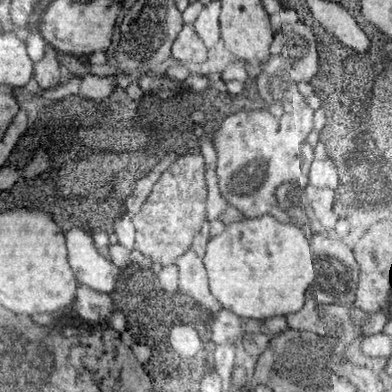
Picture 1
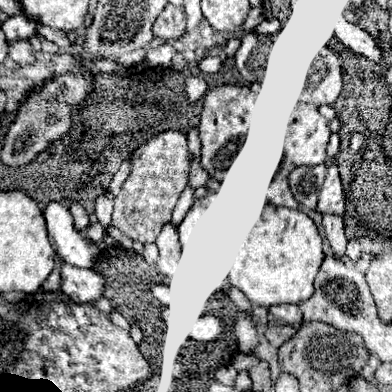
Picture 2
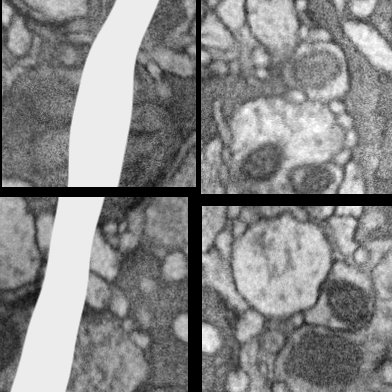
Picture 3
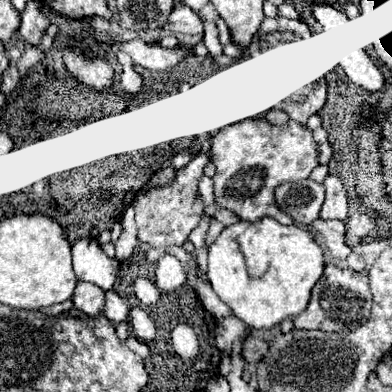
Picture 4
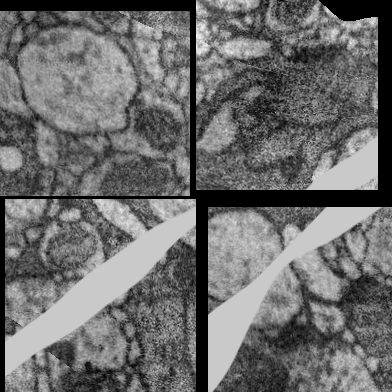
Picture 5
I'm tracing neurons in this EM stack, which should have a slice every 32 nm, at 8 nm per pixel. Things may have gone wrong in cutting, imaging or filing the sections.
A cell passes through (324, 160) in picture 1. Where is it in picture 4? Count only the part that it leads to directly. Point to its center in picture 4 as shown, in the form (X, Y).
(335, 207)

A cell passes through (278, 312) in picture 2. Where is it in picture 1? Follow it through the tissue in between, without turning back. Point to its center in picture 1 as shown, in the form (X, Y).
(276, 325)

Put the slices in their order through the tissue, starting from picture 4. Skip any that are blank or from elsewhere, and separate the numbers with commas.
4, 3, 1, 5, 2

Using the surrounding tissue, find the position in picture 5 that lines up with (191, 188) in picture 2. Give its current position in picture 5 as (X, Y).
(26, 19)

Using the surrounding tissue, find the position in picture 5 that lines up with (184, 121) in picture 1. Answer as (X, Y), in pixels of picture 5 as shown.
(336, 80)

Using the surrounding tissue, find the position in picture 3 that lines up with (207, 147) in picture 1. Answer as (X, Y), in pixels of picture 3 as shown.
(225, 131)

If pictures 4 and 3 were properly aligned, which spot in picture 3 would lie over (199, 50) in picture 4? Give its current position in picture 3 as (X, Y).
(231, 69)

